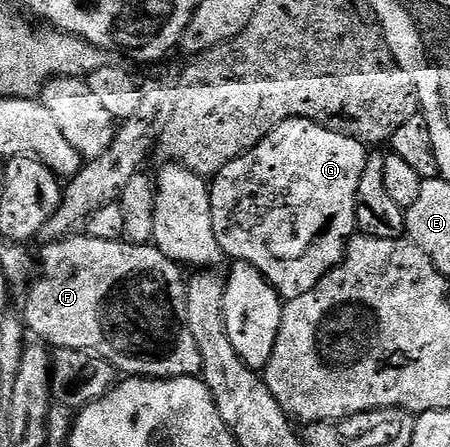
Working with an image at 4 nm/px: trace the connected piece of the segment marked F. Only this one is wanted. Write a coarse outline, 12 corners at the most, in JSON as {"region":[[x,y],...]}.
{"region":[[50,240],[23,323],[118,373],[201,376],[152,243]]}

